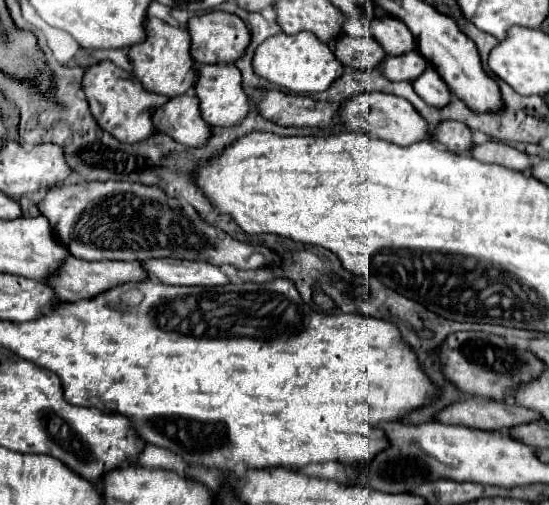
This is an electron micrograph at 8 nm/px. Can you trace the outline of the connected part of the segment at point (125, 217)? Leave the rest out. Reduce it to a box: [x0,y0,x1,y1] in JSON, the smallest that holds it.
[37,181,277,271]

